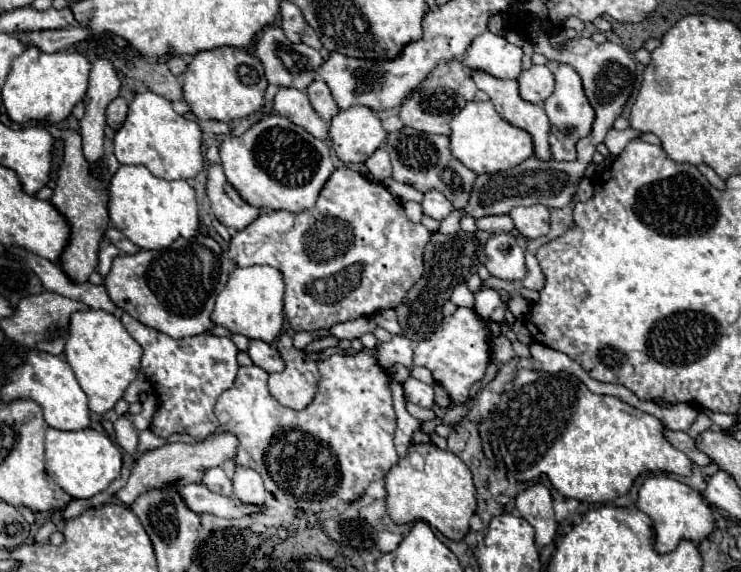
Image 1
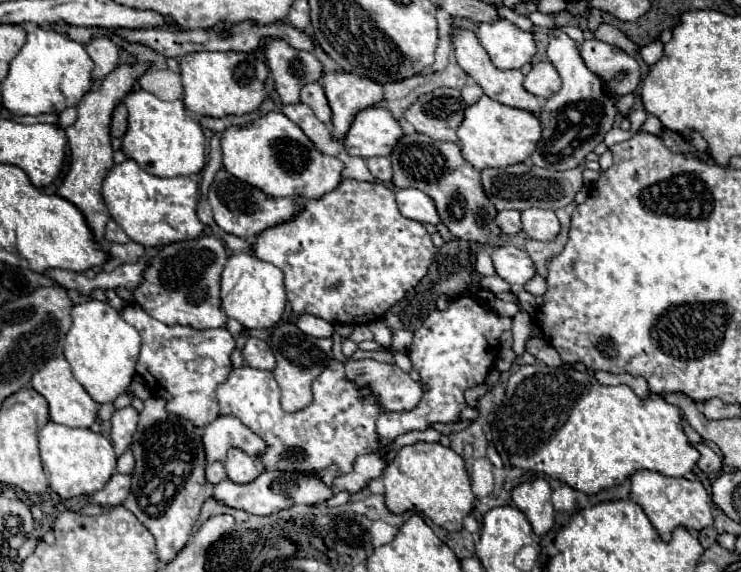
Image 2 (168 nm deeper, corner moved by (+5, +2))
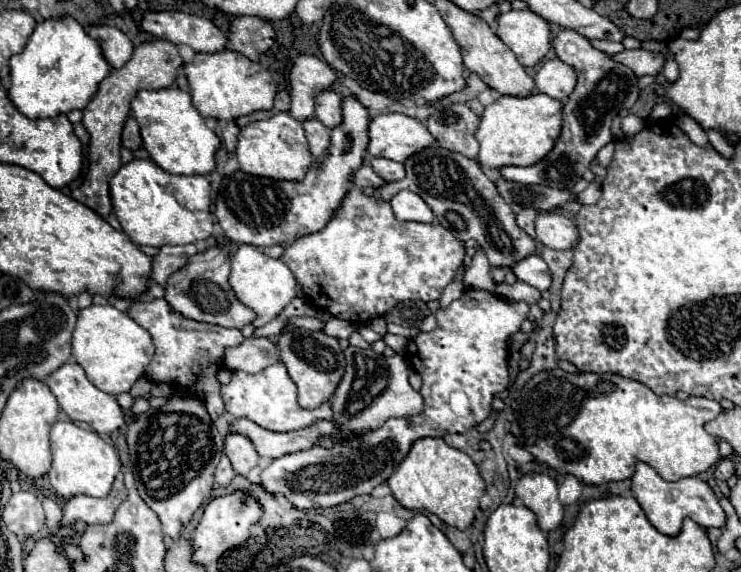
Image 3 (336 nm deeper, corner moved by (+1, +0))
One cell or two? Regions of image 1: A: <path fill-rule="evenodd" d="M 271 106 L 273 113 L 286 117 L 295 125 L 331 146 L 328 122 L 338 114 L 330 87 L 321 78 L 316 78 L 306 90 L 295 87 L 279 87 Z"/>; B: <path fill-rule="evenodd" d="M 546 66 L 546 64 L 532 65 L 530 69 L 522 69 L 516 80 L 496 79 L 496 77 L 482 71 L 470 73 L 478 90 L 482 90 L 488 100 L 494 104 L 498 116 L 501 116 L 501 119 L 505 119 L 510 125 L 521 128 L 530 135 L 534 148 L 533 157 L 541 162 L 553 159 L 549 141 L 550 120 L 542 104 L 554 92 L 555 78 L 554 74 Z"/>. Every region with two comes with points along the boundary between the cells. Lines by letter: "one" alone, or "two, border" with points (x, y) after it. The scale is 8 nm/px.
A: two, border (305, 90), (304, 92), (311, 107), (327, 122)
B: two, border (515, 80), (518, 94), (523, 99), (541, 105)

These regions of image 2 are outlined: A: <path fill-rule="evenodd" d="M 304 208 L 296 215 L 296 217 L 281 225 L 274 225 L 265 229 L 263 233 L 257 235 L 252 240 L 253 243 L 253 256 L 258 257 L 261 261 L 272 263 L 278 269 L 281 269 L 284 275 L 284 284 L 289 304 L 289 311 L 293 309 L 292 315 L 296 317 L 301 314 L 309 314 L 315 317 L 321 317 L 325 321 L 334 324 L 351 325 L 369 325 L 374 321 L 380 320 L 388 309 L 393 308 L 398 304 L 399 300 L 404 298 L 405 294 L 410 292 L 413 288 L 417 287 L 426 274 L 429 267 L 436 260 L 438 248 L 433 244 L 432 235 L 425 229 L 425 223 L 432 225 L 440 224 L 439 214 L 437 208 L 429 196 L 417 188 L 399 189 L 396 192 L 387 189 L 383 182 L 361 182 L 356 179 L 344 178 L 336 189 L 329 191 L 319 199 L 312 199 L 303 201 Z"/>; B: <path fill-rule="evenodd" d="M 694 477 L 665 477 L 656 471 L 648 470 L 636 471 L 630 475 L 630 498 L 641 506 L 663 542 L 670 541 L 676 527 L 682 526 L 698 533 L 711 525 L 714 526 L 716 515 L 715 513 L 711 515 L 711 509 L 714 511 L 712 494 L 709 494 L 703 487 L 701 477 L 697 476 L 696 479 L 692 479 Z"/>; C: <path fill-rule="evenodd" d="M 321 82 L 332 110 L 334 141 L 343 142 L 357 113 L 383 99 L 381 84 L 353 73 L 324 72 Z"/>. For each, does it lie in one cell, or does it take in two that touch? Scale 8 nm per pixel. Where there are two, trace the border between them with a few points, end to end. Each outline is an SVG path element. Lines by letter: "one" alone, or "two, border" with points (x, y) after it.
A: two, border (395, 192), (394, 198), (398, 210), (404, 216), (423, 224)
B: one
C: one

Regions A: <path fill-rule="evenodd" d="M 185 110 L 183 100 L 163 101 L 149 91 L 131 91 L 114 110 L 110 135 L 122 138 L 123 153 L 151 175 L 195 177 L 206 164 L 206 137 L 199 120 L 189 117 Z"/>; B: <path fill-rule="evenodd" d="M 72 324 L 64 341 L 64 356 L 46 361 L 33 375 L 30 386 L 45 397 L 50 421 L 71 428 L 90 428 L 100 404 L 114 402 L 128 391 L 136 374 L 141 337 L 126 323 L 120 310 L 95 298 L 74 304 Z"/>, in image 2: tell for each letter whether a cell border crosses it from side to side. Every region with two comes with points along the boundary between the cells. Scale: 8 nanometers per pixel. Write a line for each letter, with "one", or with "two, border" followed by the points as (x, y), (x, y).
A: two, border (122, 101), (127, 111), (127, 128), (122, 138)
B: two, border (64, 356), (74, 378), (99, 404)

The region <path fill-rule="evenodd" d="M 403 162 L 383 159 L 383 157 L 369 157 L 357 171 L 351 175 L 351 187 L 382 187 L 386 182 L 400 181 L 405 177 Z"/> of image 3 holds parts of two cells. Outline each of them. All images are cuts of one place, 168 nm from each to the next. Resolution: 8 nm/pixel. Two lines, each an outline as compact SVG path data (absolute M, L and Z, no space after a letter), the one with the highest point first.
M369 157L368 161L377 176L382 177L386 182L400 181L405 177L403 162L383 159L383 157Z
M365 161L357 171L351 175L351 187L358 187L363 189L364 187L382 187L386 181L382 177L377 176L372 167L370 167L369 161Z

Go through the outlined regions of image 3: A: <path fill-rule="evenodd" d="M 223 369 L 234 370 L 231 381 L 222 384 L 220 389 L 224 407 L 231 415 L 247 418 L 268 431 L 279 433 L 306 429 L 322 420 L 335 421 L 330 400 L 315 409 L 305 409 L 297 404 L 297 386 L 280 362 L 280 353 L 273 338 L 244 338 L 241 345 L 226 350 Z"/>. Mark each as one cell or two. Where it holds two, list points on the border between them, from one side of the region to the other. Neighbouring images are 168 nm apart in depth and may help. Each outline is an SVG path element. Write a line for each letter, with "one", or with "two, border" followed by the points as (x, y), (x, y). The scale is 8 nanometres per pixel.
A: two, border (279, 362), (274, 362), (264, 369), (253, 373), (240, 369), (234, 370)

